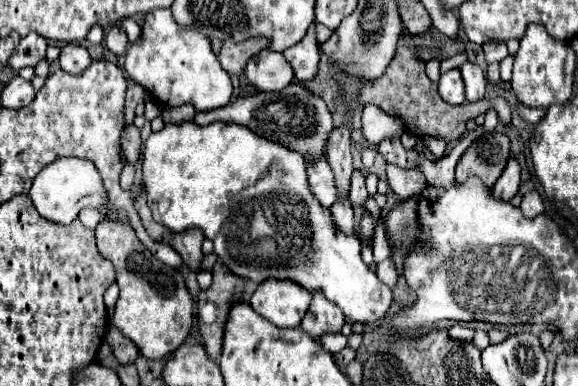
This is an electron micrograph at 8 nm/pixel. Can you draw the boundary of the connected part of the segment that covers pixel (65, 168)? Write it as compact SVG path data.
M60 157L54 163L46 165L34 179L34 187L30 189L30 199L36 207L36 211L46 217L48 221L54 221L58 225L70 225L78 213L86 207L102 209L108 211L110 217L110 207L106 207L106 189L102 185L102 177L88 159L78 159L78 157Z

